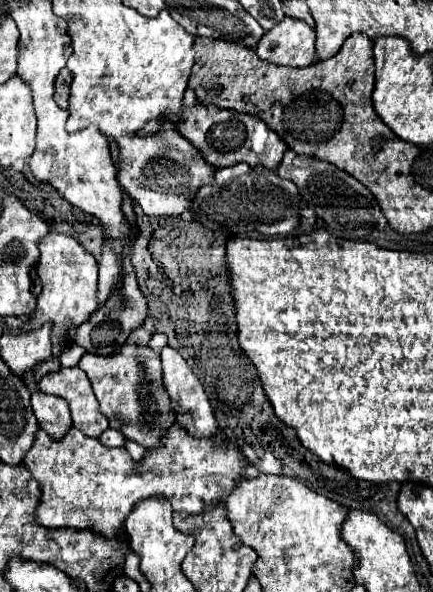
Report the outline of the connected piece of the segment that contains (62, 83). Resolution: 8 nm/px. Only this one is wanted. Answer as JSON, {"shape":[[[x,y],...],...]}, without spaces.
{"shape":[[[63,69],[57,77],[55,83],[55,101],[61,109],[67,109],[67,99],[69,99],[69,85],[71,85],[71,73],[67,69]]]}

